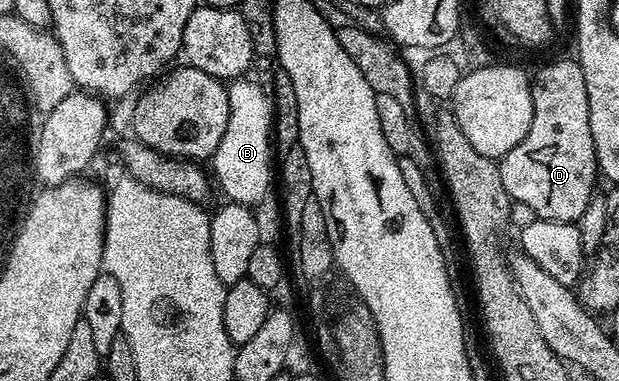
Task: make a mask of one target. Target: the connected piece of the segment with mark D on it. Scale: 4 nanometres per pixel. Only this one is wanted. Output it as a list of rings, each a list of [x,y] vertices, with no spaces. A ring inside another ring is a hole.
[[[556,60],[548,64],[532,80],[532,105],[534,114],[526,138],[514,146],[499,161],[502,186],[506,186],[509,197],[522,206],[530,206],[541,220],[554,222],[579,222],[586,206],[594,199],[592,192],[598,181],[594,134],[590,134],[590,106],[586,94],[586,78],[579,63],[572,60]]]

